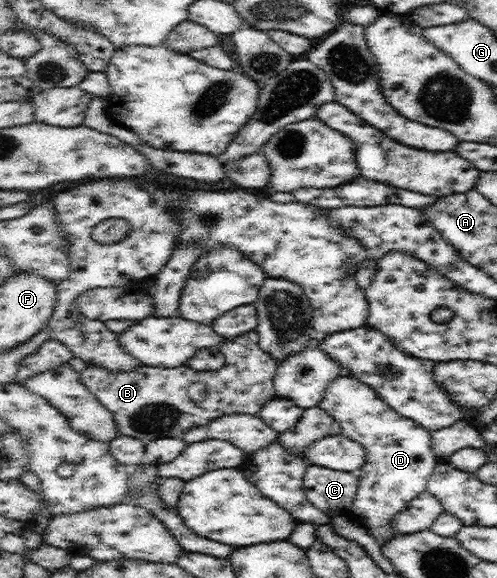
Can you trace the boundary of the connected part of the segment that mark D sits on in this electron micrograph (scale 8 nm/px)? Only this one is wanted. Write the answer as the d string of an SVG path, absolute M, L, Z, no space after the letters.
M353 374L337 378L328 389L327 396L320 403L333 414L342 424L343 433L358 442L364 443L367 447L367 465L359 472L361 477L359 486L359 496L356 499L355 507L352 512L358 520L376 536L380 543L390 542L399 536L395 529L397 516L404 512L411 502L418 498L422 493L426 493L429 485L429 478L437 468L438 455L431 446L431 438L434 433L428 430L423 424L406 418L398 410L392 408L378 390L369 384L362 382Z

